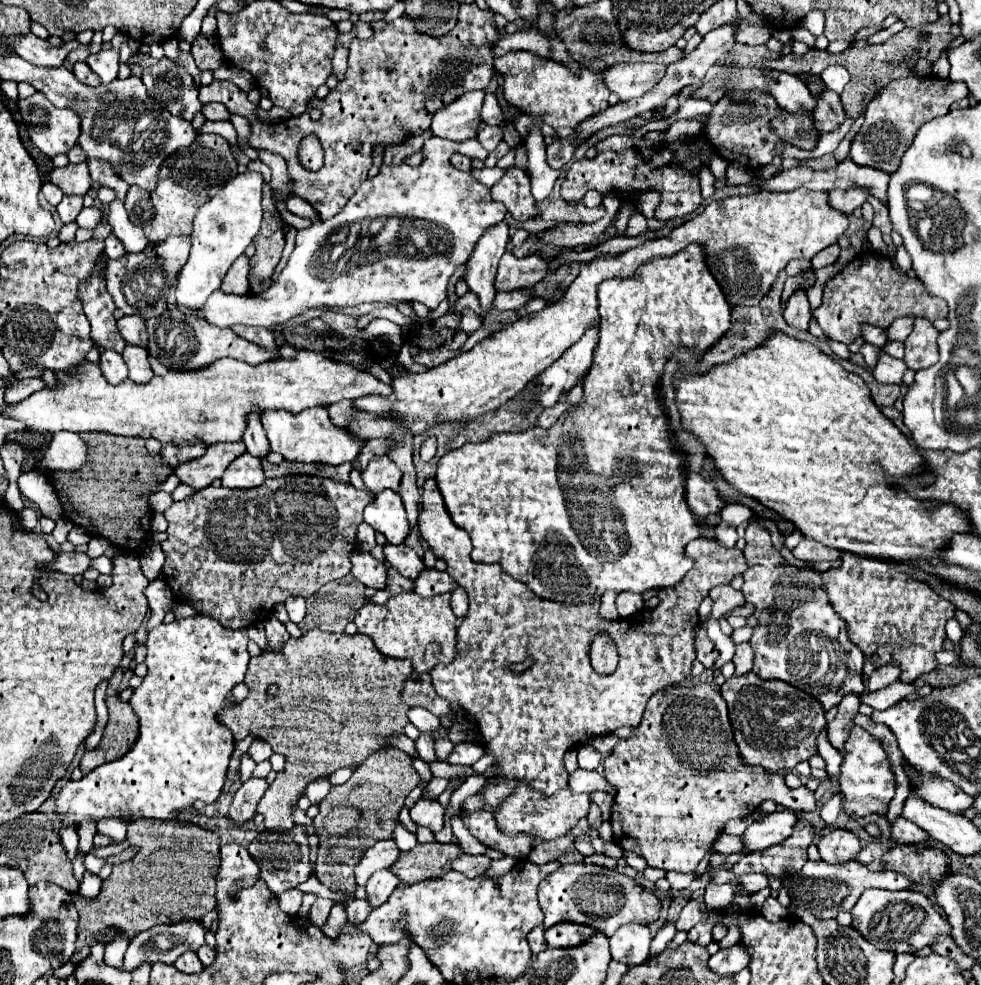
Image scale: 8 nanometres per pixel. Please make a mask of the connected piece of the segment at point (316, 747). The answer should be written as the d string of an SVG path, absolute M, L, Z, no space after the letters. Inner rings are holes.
M308 630L298 640L290 638L284 646L280 646L280 650L264 648L260 656L250 658L244 680L250 690L248 696L244 698L244 702L220 710L218 720L232 732L234 740L244 740L246 736L260 738L272 746L272 752L286 758L284 770L276 774L276 780L268 786L258 804L258 814L264 816L266 830L294 828L292 808L310 782L324 780L344 766L360 766L370 754L388 748L390 744L386 740L392 734L404 734L404 726L408 724L406 712L410 710L410 706L402 702L400 694L410 674L410 660L396 660L380 654L372 640L360 633L348 636ZM272 684L278 686L278 692L274 696L268 694L268 688Z

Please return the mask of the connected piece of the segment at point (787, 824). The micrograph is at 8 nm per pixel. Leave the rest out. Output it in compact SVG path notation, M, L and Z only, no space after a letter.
M782 810L766 816L764 820L752 822L746 832L740 836L742 840L742 854L762 852L770 846L782 844L794 830L798 814Z

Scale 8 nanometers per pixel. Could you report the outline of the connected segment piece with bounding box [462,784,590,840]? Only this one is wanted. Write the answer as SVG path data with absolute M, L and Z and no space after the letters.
M516 784L514 792L508 798L504 798L498 804L498 808L492 808L488 802L484 802L480 792L468 796L462 802L462 810L466 814L478 812L478 810L492 812L496 818L498 830L506 836L516 836L520 832L520 834L530 834L534 838L542 838L542 840L554 840L554 838L560 838L560 836L567 834L580 818L584 818L588 814L588 808L590 808L590 796L588 794L574 794L570 788L562 788L560 792L556 792L548 798L542 792L536 792L526 784Z

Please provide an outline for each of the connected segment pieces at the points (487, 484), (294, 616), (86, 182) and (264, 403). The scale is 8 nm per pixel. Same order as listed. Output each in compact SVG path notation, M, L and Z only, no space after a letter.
M690 244L682 248L680 252L672 256L658 256L654 260L648 260L642 264L636 274L628 280L604 280L598 286L598 300L600 300L600 338L598 346L594 350L594 362L588 370L588 374L582 380L584 386L584 398L578 406L570 406L556 424L552 424L548 430L542 428L528 428L524 432L508 432L508 434L494 434L486 442L478 444L464 444L438 462L436 472L436 484L440 488L440 494L444 498L446 510L452 518L452 522L466 530L472 540L472 552L470 558L474 562L498 562L504 572L514 576L520 582L526 582L534 594L540 598L564 602L564 604L588 604L596 600L596 596L602 596L606 590L614 592L646 592L652 588L666 588L684 578L684 574L694 566L690 558L684 556L684 548L690 540L700 538L700 526L694 520L694 514L690 512L686 500L684 500L684 484L686 484L686 460L684 454L676 454L678 446L670 438L668 420L664 420L664 410L658 404L658 388L664 374L664 364L672 358L676 348L688 348L704 354L708 348L712 348L724 332L730 330L730 306L724 300L724 294L720 286L716 284L714 276L708 272L704 264L704 256L700 252L698 244Z
M288 598L286 602L286 610L288 610L288 616L292 622L302 622L304 614L306 614L306 600L304 598Z
M68 164L66 168L54 168L50 172L50 180L66 194L66 196L86 196L92 190L92 178L88 172L88 164Z
M300 350L292 360L272 360L264 362L258 366L244 364L240 360L224 358L218 360L216 364L210 364L208 368L200 368L198 372L166 372L166 376L154 376L152 382L140 386L132 384L132 380L126 380L124 384L112 386L104 380L100 366L94 362L84 362L84 372L80 374L64 374L58 372L58 388L44 388L32 398L8 406L6 412L10 418L26 422L30 432L40 432L40 434L56 434L60 430L70 430L70 432L108 432L108 434L118 434L118 436L132 436L132 438L156 438L162 444L218 444L218 442L236 442L242 440L242 434L248 426L246 416L252 412L266 412L266 410L286 410L292 414L298 414L306 408L314 406L324 406L328 408L330 404L336 404L342 398L356 400L366 394L388 394L392 392L390 384L384 384L378 380L374 374L366 370L358 370L352 364L338 362L332 358L326 358L318 352L308 352Z

